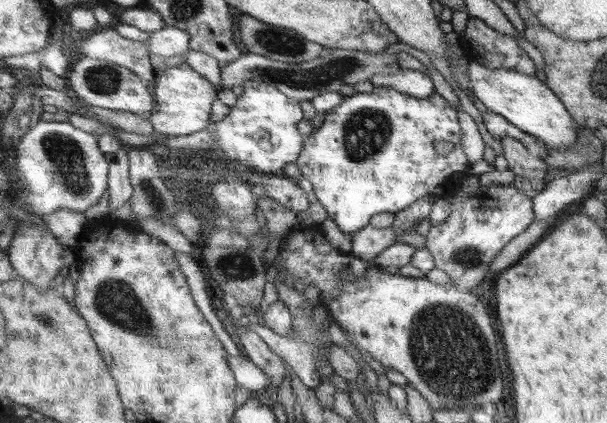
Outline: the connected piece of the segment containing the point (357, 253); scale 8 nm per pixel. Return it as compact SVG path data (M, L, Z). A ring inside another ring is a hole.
M369 225L364 226L349 237L352 243L351 255L369 261L390 245L394 245L397 235L391 228L374 229Z

